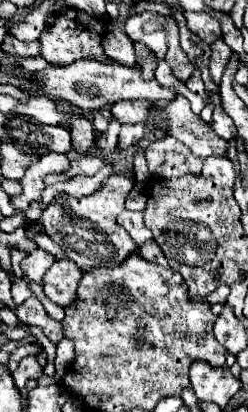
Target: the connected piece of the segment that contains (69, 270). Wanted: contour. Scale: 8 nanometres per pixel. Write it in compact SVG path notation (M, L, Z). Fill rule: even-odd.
M55 261L45 273L45 295L59 307L71 307L77 301L77 287L81 281L81 269L75 261Z

